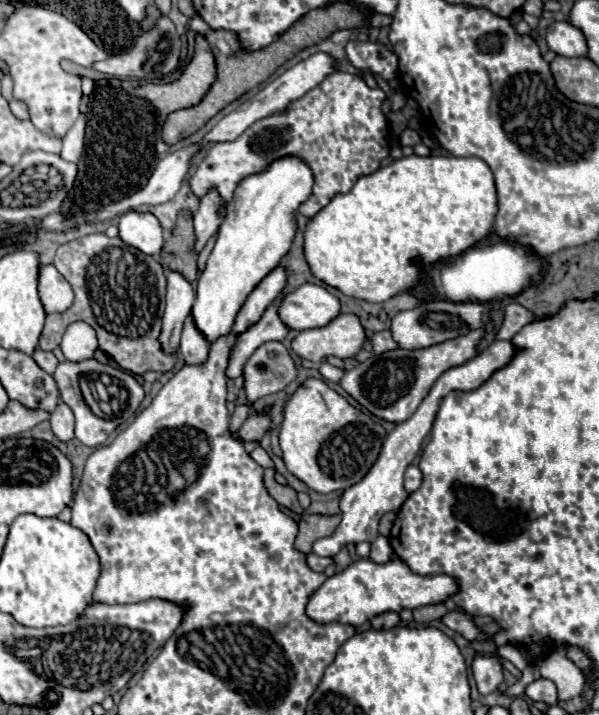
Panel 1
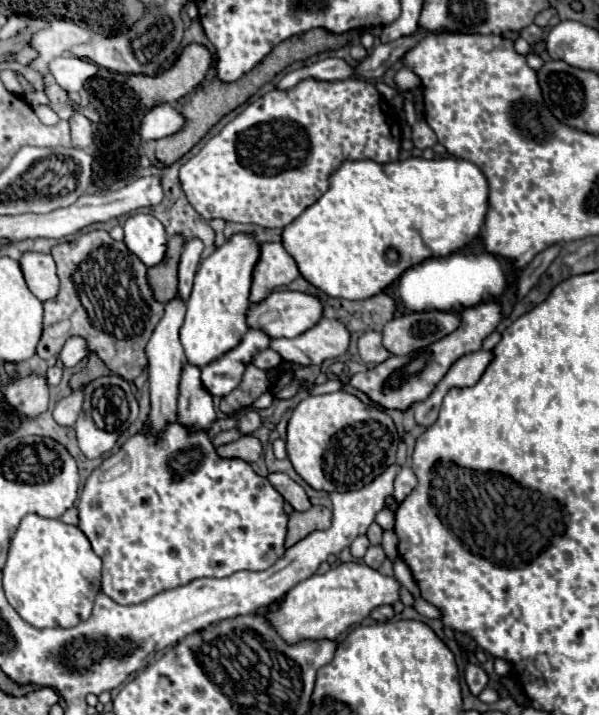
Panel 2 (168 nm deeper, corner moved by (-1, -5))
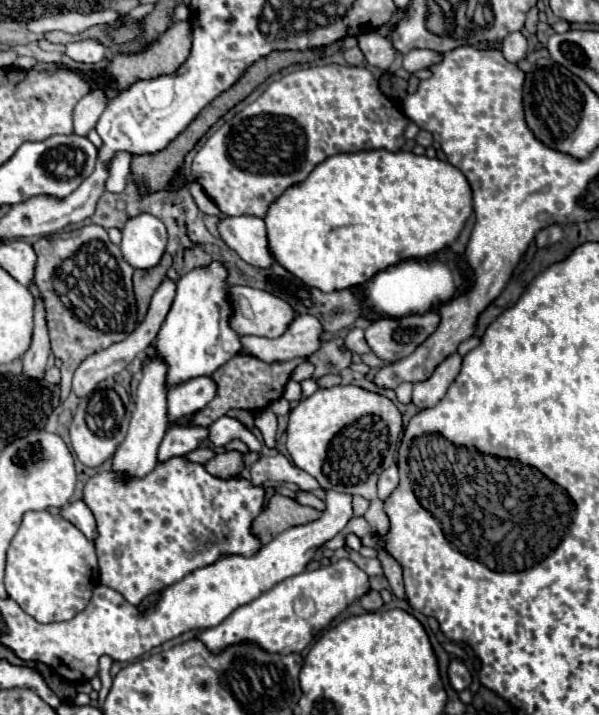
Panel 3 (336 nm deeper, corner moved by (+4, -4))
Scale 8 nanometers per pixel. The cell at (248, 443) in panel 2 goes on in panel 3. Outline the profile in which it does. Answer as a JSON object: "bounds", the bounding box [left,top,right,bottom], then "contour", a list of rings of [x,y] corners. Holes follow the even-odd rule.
{"bounds":[206,450,244,478],"contour":[[[236,450],[216,454],[212,460],[206,462],[206,470],[212,476],[218,476],[218,478],[236,476],[236,474],[240,474],[244,470],[244,454],[236,452]]]}

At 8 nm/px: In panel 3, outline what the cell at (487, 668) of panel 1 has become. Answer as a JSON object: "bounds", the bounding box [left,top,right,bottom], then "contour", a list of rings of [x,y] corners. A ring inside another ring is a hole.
{"bounds":[448,660,472,692],"contour":[[[452,660],[450,662],[450,668],[448,668],[448,678],[450,678],[450,684],[456,692],[462,692],[464,688],[468,688],[472,684],[472,676],[468,672],[468,668],[460,662],[460,660]]]}

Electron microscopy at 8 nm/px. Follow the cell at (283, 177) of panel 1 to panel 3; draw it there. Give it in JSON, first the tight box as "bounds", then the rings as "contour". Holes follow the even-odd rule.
{"bounds":[154,260,242,384],"contour":[[[218,260],[194,268],[178,280],[172,308],[154,340],[156,352],[168,362],[168,384],[178,384],[196,376],[210,376],[236,356],[242,348],[240,334],[230,326],[232,302],[228,300],[228,268]]]}

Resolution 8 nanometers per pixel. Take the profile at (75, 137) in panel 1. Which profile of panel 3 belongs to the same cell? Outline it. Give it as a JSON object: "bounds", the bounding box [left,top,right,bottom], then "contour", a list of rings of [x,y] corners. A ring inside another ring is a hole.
{"bounds":[74,90,106,136],"contour":[[[94,90],[86,94],[76,106],[74,106],[74,134],[86,136],[90,128],[96,126],[96,120],[106,108],[106,96],[102,90]]]}

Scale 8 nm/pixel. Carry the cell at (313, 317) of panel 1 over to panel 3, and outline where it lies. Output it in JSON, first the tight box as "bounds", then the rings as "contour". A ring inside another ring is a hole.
{"bounds":[230,286,296,338],"contour":[[[230,286],[232,300],[232,320],[230,326],[240,336],[264,336],[276,338],[288,330],[288,324],[296,318],[296,312],[284,304],[278,296],[270,292],[246,288],[246,286]]]}

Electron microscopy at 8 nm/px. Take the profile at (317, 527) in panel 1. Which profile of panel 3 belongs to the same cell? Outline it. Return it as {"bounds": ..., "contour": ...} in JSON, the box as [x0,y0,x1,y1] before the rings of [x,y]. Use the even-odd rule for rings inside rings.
{"bounds":[252,494,322,544],"contour":[[[274,494],[270,498],[270,504],[264,508],[264,512],[254,520],[252,532],[262,540],[262,544],[268,544],[280,532],[284,532],[292,526],[314,522],[320,516],[322,516],[322,512],[316,508],[300,506],[292,498],[284,498],[280,494]]]}

